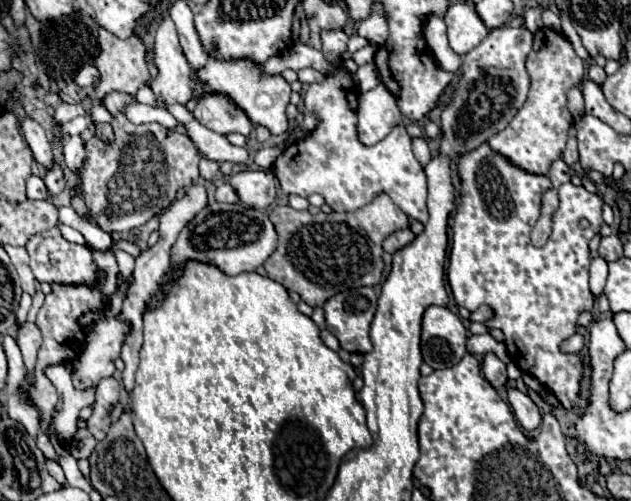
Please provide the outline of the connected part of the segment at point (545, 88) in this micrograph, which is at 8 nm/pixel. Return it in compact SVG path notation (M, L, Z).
M541 28L535 34L533 50L527 58L527 72L531 76L531 90L523 108L515 114L509 126L491 136L489 146L493 152L507 158L513 166L529 172L529 174L547 174L551 162L561 158L565 150L571 112L567 110L567 90L571 86L579 86L585 76L585 64L575 54L571 42L549 28Z

